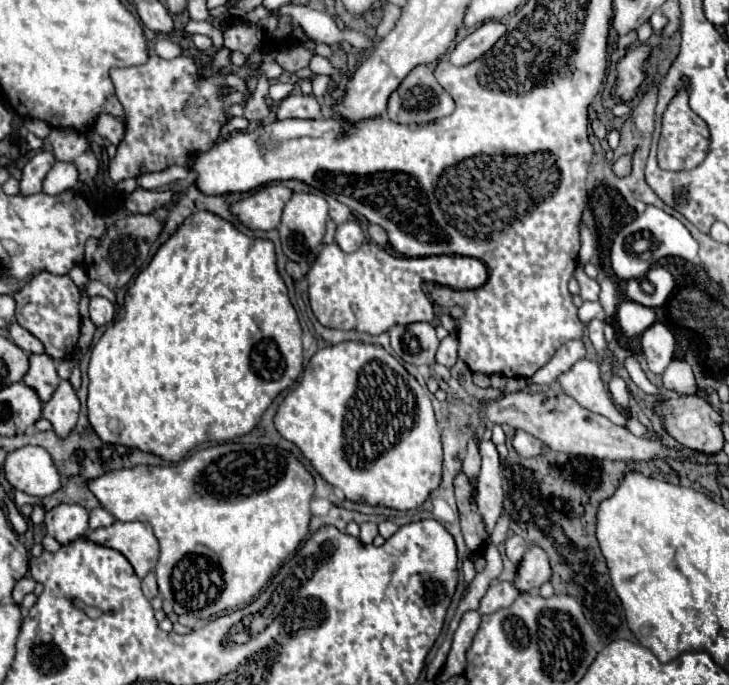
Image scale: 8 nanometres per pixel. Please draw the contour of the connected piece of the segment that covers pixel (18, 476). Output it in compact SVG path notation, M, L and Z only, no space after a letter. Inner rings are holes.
M23 446L13 454L9 454L9 458L5 460L5 478L13 488L23 490L25 494L37 496L37 498L45 498L61 488L61 476L53 466L51 454L41 446Z

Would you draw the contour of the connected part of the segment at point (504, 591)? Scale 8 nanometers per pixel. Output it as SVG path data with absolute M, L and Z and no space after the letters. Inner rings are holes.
M495 582L493 586L489 586L485 598L481 600L479 614L491 614L497 612L499 608L511 606L519 594L521 592L511 582Z

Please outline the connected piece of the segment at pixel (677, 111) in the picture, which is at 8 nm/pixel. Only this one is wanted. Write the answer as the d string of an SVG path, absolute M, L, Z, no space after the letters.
M679 90L677 98L669 102L663 116L663 132L659 138L659 154L657 154L659 166L663 170L689 170L703 162L705 150L709 150L709 128L705 126L705 122L701 122L701 118L697 118L697 114L693 114L685 90Z

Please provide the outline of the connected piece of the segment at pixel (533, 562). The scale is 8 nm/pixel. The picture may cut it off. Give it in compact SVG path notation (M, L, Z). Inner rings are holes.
M533 546L525 552L517 576L515 576L515 586L521 592L533 592L545 582L551 580L551 566L549 566L549 556L539 548Z

